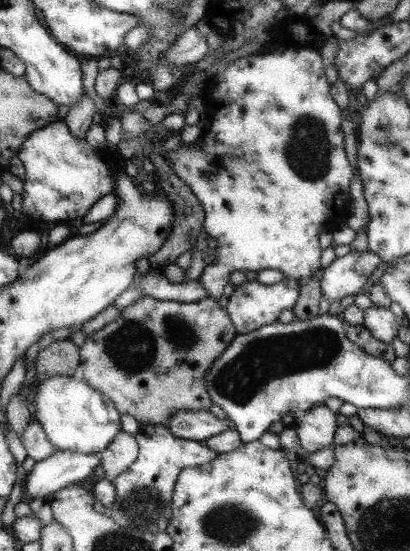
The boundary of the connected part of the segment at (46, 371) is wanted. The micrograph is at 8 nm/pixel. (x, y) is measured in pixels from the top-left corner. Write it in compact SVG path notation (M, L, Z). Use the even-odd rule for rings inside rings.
M71 338L59 339L41 349L37 356L36 382L55 375L71 376L80 366L79 346Z

